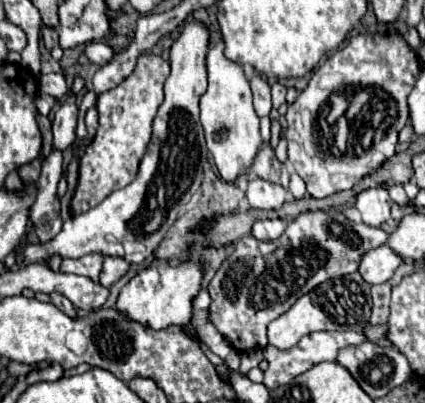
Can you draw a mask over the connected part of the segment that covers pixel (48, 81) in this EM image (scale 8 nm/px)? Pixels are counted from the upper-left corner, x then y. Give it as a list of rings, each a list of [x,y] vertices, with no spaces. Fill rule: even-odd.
[[[61,72],[41,74],[41,76],[37,78],[37,88],[39,88],[39,92],[53,96],[55,100],[65,98],[65,96],[67,96],[67,90],[69,90],[69,86],[67,86],[67,82],[65,82],[65,76],[63,76]]]

